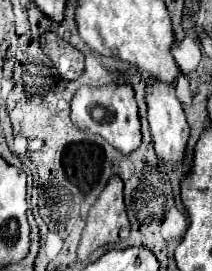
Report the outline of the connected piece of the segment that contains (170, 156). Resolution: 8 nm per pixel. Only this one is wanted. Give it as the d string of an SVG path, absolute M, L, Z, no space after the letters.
M148 77L148 95L146 95L146 117L152 129L152 139L156 147L156 155L162 161L178 163L184 157L184 149L188 143L188 121L184 109L176 97L176 83L162 83L156 77Z

